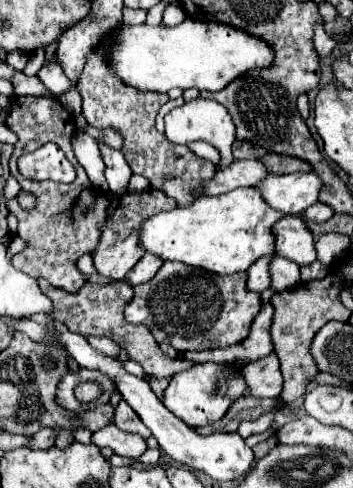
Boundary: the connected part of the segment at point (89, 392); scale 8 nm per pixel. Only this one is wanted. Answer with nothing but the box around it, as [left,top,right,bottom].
[76,383,100,403]

